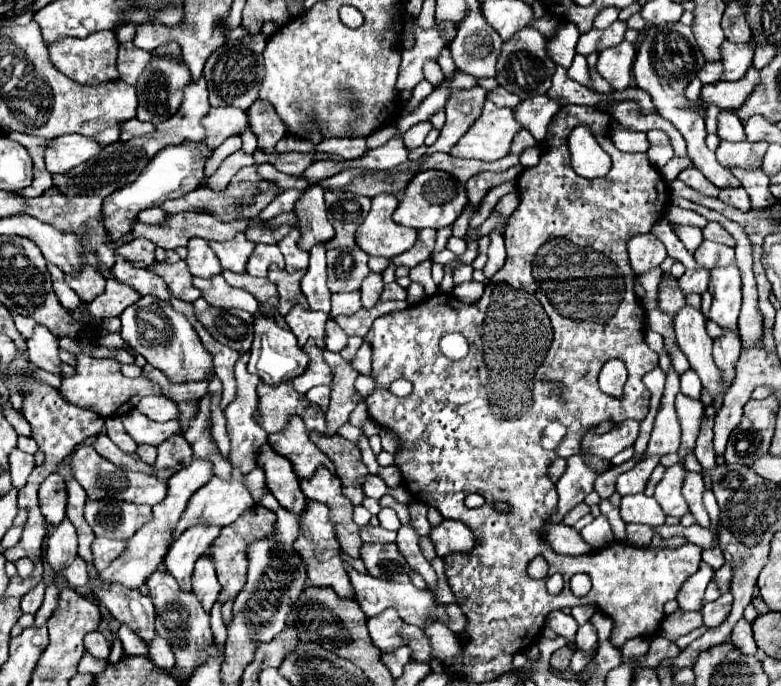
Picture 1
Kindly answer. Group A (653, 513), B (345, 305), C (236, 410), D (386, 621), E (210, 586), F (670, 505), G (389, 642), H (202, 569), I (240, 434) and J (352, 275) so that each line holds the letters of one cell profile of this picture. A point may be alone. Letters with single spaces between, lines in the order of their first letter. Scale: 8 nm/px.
A
B
C I
D G
E H
F
J

